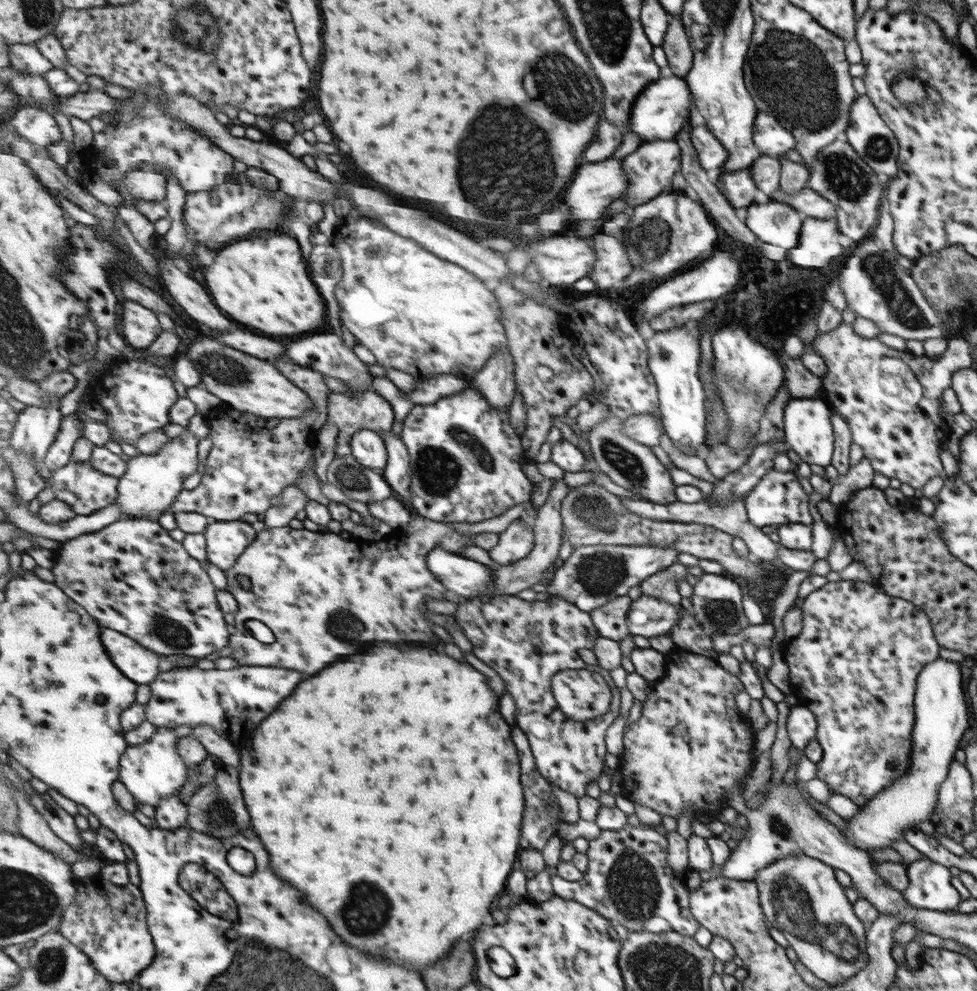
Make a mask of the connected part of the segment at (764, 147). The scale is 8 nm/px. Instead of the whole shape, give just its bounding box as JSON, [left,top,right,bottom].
[752,111,796,158]

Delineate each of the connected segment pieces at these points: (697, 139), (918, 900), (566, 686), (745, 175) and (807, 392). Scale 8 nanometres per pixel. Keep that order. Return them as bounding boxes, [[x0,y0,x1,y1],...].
[[689,124,728,171],[901,856,961,912],[552,669,613,721],[715,168,756,210],[781,355,822,398]]

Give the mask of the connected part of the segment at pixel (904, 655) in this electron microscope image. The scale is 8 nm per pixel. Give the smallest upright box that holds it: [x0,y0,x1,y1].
[780,580,937,806]

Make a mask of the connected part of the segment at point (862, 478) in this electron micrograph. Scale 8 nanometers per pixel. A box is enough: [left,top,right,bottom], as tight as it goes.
[832,457,873,500]

